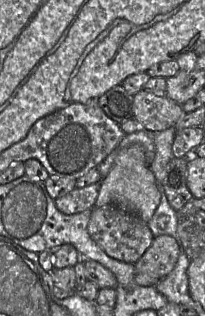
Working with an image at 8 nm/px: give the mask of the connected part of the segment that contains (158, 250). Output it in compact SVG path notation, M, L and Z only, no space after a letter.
M156 236L150 247L134 264L135 274L145 274L161 280L174 269L178 257L179 246L172 236Z

